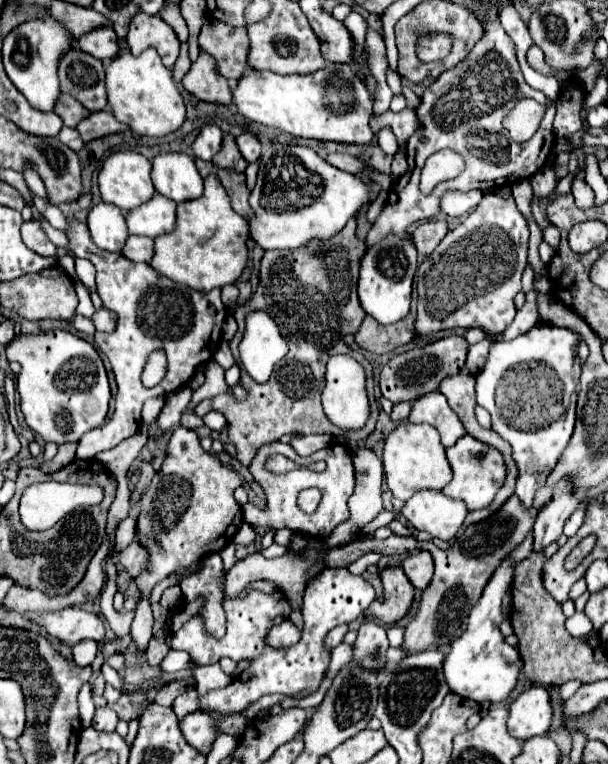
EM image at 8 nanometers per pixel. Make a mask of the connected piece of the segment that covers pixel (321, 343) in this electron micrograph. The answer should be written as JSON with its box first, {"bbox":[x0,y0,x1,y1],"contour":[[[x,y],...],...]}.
{"bbox":[196,215,374,465],"contour":[[[354,215],[346,223],[346,227],[328,241],[312,239],[310,243],[298,249],[266,251],[260,261],[260,283],[256,293],[250,297],[248,303],[238,305],[232,311],[240,327],[236,337],[230,341],[230,349],[238,367],[240,367],[238,343],[242,337],[242,323],[250,309],[268,309],[268,313],[276,317],[276,323],[288,337],[290,345],[290,351],[286,355],[286,365],[282,365],[282,369],[274,369],[268,383],[256,383],[244,371],[244,367],[240,367],[242,383],[250,391],[246,401],[236,401],[228,393],[222,393],[220,397],[206,399],[196,407],[196,413],[200,417],[204,417],[212,409],[222,411],[228,417],[230,443],[234,443],[236,457],[242,465],[250,465],[252,459],[256,457],[256,451],[262,445],[274,443],[288,433],[300,433],[300,435],[330,433],[334,437],[344,435],[350,441],[350,445],[356,445],[360,439],[372,433],[372,423],[374,423],[372,419],[368,421],[368,429],[358,429],[358,431],[344,431],[332,425],[320,403],[320,393],[324,389],[326,361],[332,355],[354,355],[354,351],[348,345],[344,345],[342,337],[346,333],[356,333],[356,329],[366,317],[356,293],[360,259],[366,253],[364,239],[356,237],[356,225],[358,225],[356,219],[358,215]]]}

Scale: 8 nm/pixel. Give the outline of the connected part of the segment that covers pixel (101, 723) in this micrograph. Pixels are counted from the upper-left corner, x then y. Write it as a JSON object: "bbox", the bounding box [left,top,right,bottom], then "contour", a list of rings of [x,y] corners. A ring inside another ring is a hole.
{"bbox":[92,707,118,731],"contour":[[[98,707],[92,719],[92,727],[98,731],[114,731],[118,723],[118,715],[116,711],[112,711],[110,707]]]}

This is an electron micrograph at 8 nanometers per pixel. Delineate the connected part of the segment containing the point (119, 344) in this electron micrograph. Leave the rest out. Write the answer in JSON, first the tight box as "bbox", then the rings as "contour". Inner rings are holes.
{"bbox":[58,203,226,459],"contour":[[[64,203],[58,205],[58,209],[64,213],[68,221],[68,229],[64,231],[68,237],[68,249],[74,253],[74,257],[84,257],[96,267],[98,295],[102,297],[104,307],[118,315],[118,325],[114,333],[94,335],[96,345],[110,359],[118,383],[118,395],[112,419],[106,425],[102,425],[100,431],[88,431],[80,439],[76,457],[92,459],[96,453],[116,447],[120,441],[124,441],[126,437],[134,435],[140,429],[140,411],[146,399],[168,395],[188,385],[198,365],[212,359],[220,343],[216,323],[218,325],[224,323],[226,307],[220,299],[220,289],[212,289],[208,293],[190,289],[188,285],[180,285],[168,279],[166,275],[156,273],[148,263],[134,263],[128,261],[122,253],[110,253],[96,247],[90,239],[88,227],[72,215],[70,205]],[[156,349],[164,349],[164,353],[168,355],[168,371],[166,377],[156,387],[148,389],[142,385],[140,377],[146,365],[146,357]]]}

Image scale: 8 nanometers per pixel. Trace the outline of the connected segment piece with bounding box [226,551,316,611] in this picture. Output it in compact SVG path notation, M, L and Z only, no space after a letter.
M314 551L306 553L306 555L294 555L294 553L286 553L282 557L276 557L276 559L266 559L262 553L252 553L248 557L244 557L242 561L238 561L228 573L226 573L226 595L228 597L238 597L250 583L258 581L258 579L268 579L272 583L276 583L286 601L290 603L290 609L292 611L300 611L302 609L302 599L304 599L304 589L306 589L306 579L304 579L304 573L308 571L308 567L314 563L316 555Z

